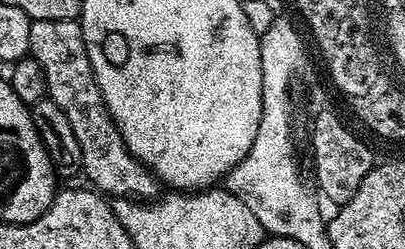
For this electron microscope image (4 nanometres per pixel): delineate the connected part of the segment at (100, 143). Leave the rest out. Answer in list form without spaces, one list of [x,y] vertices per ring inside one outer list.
[[[34,20],[30,24],[30,54],[34,59],[40,64],[40,68],[44,68],[44,80],[48,80],[48,88],[46,93],[51,100],[54,101],[56,105],[60,108],[60,112],[64,112],[64,116],[68,116],[68,124],[70,129],[74,133],[76,144],[80,144],[79,156],[80,170],[82,168],[83,172],[86,173],[86,178],[93,189],[101,192],[103,195],[109,196],[111,199],[116,198],[129,198],[131,200],[154,200],[159,197],[158,186],[160,187],[160,179],[154,174],[154,171],[150,170],[144,163],[139,162],[133,154],[130,153],[130,149],[124,144],[124,140],[120,136],[120,132],[116,128],[116,124],[110,119],[110,113],[108,108],[104,104],[102,99],[102,93],[100,88],[96,84],[94,79],[94,73],[92,72],[92,64],[88,60],[88,52],[86,51],[86,45],[82,39],[82,28],[77,21],[74,20]]]

